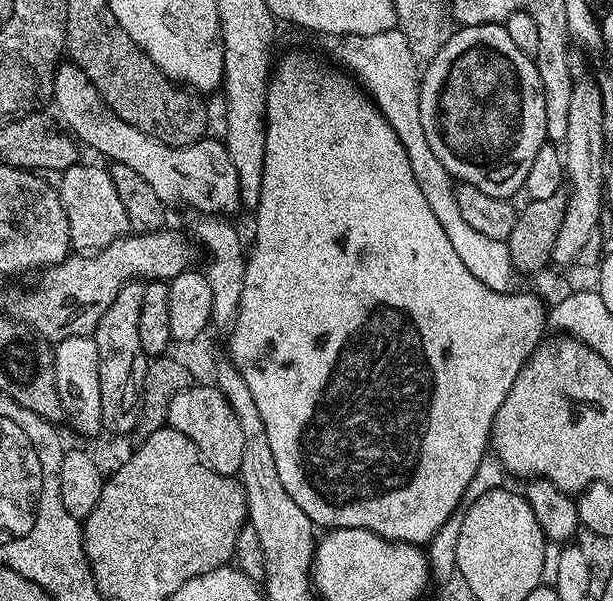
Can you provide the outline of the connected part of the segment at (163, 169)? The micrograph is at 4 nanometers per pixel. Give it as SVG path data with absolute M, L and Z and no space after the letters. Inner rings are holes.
M63 63L58 66L53 79L51 96L53 104L55 103L60 115L63 116L62 124L84 146L87 144L89 148L96 149L101 156L108 157L108 162L137 171L137 175L141 175L141 179L145 179L145 183L149 183L149 187L157 191L157 199L161 199L164 205L168 207L188 205L189 208L196 209L196 214L199 215L231 215L227 213L240 208L237 167L233 167L233 161L229 159L229 151L222 140L204 139L189 146L173 147L161 143L161 139L153 139L153 135L145 135L145 131L137 131L137 127L125 123L125 119L118 117L108 107L105 99L101 99L97 87L91 85L91 80L85 75L85 71L81 71L74 63Z

